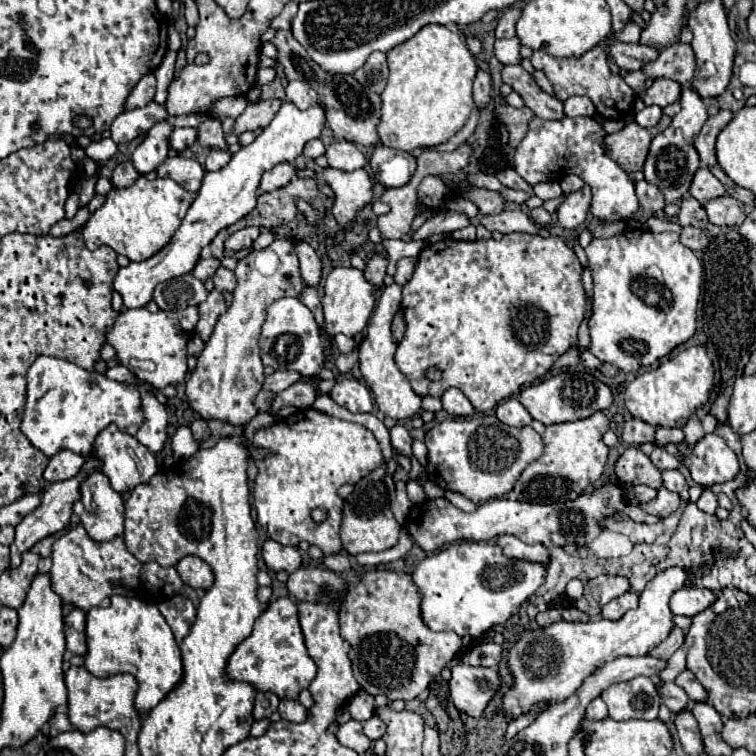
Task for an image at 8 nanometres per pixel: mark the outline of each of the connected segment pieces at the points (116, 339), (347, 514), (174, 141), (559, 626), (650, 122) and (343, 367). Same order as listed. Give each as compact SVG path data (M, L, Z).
M145 307L141 309L125 309L117 315L113 327L107 331L107 343L117 351L117 359L121 365L129 367L129 359L149 359L155 363L155 371L137 373L137 379L149 383L155 389L163 389L167 385L177 385L185 379L187 373L187 341L195 333L199 321L197 307L189 307L185 311L157 311L151 313Z
M385 463L355 485L353 493L345 499L341 521L341 541L343 549L349 555L359 555L365 551L385 551L397 545L401 525L395 521L391 511L393 499L395 499L395 483L391 475L387 475Z
M179 127L179 129L173 129L173 133L169 137L169 145L175 151L185 151L185 149L189 149L197 141L197 133L199 133L197 127Z
M673 567L659 573L639 595L639 607L625 613L621 621L587 621L587 623L567 623L559 621L545 629L537 627L521 635L521 639L509 651L509 667L515 677L513 689L503 697L503 709L513 717L529 713L543 701L557 703L569 697L583 679L607 661L621 655L647 655L649 649L659 645L673 629L669 597L685 587L687 573Z
M645 107L645 109L641 109L639 113L635 113L635 121L641 125L641 127L655 127L657 123L659 123L659 119L661 119L661 115L663 115L663 111L661 111L661 107Z
M354 349L352 352L347 354L340 354L336 360L335 364L337 369L341 373L348 373L352 369L352 367L357 363L358 361L358 349Z

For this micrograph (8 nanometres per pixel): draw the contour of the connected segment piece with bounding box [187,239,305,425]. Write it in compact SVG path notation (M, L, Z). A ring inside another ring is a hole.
M275 239L267 249L255 251L241 259L237 263L235 277L237 287L233 291L233 303L225 315L219 317L211 339L199 355L197 369L187 381L187 399L191 409L197 411L205 421L219 419L229 421L231 425L247 425L257 415L253 401L265 379L263 363L259 357L259 333L267 307L283 297L299 297L305 285L299 275L297 251L289 239ZM237 377L245 379L245 391L235 387Z

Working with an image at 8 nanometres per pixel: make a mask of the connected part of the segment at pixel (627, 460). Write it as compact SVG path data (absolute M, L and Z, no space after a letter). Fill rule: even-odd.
M627 447L625 453L615 463L615 473L619 481L633 485L647 485L651 489L661 489L661 471L651 463L651 459L639 447Z

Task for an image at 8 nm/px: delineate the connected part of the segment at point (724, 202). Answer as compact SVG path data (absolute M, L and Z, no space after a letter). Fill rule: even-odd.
M717 197L705 205L705 211L709 215L709 223L717 227L735 227L745 221L745 205L733 197Z

